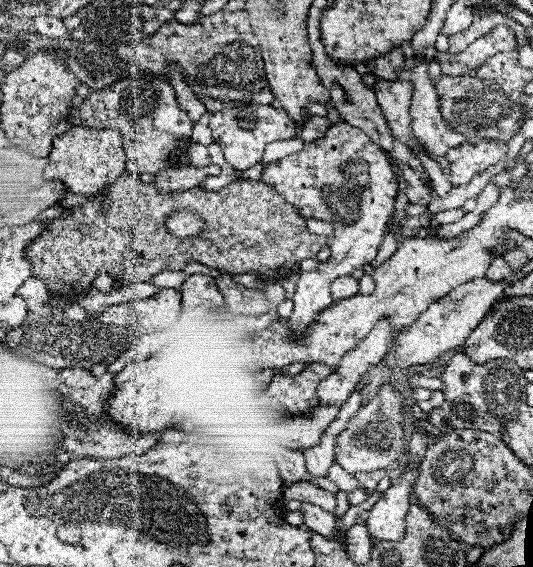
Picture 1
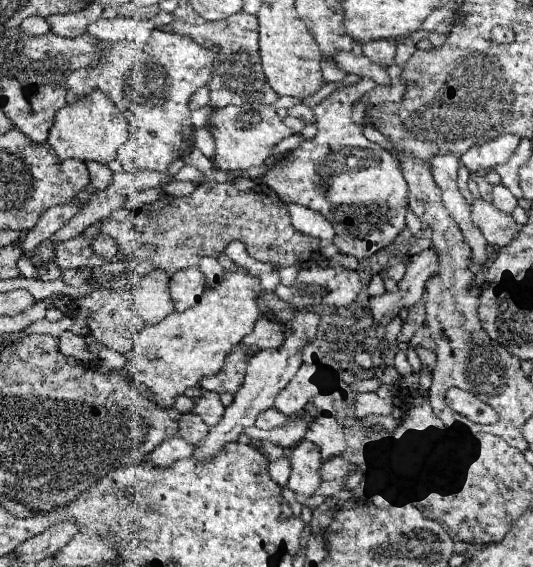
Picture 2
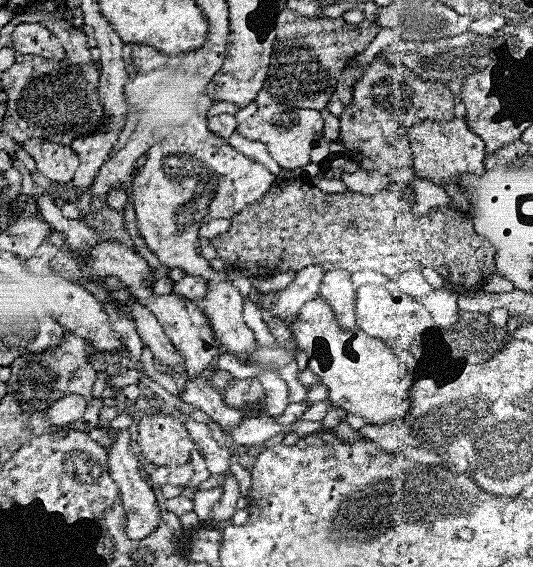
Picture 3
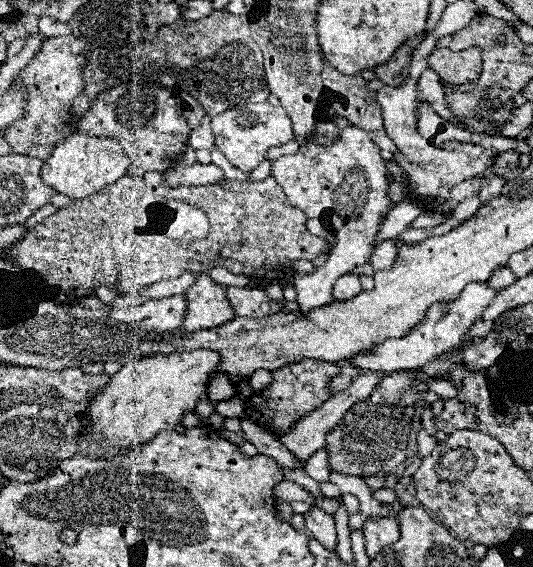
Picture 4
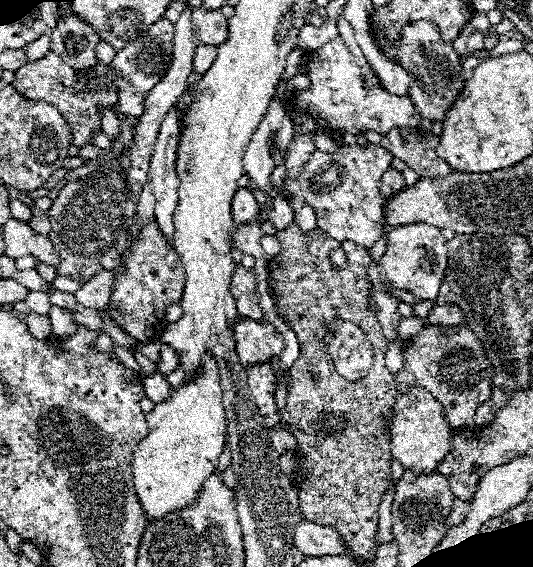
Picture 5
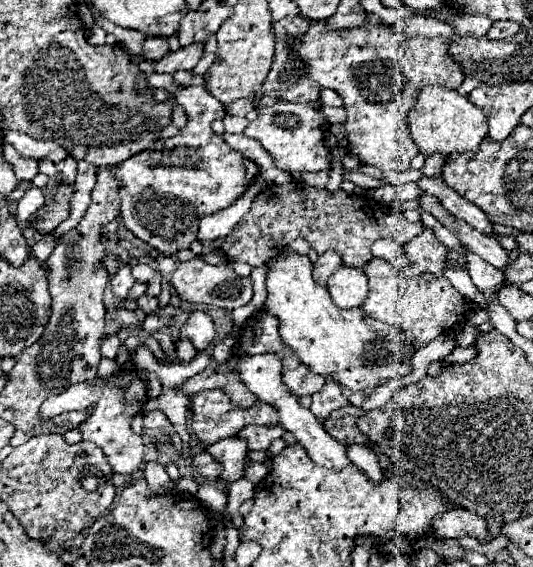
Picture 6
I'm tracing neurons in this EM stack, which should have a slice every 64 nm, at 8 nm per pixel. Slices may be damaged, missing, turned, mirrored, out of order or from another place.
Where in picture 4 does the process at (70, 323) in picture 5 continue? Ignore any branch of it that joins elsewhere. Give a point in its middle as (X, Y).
(286, 491)

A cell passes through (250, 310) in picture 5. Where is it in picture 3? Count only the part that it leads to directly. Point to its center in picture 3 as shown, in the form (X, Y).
(305, 285)

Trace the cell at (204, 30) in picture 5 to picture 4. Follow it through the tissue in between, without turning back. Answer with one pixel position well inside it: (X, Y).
(527, 263)

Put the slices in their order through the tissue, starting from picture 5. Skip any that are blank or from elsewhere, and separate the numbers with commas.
5, 4, 1, 3, 2, 6

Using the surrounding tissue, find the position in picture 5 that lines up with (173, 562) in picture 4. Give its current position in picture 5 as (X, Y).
(20, 445)

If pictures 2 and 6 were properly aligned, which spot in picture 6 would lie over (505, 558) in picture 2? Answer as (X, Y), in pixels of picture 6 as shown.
(27, 558)

